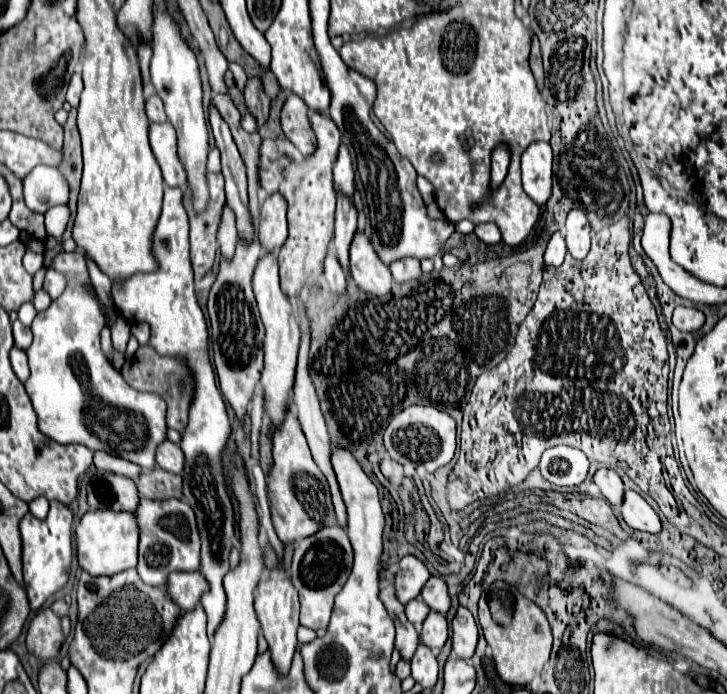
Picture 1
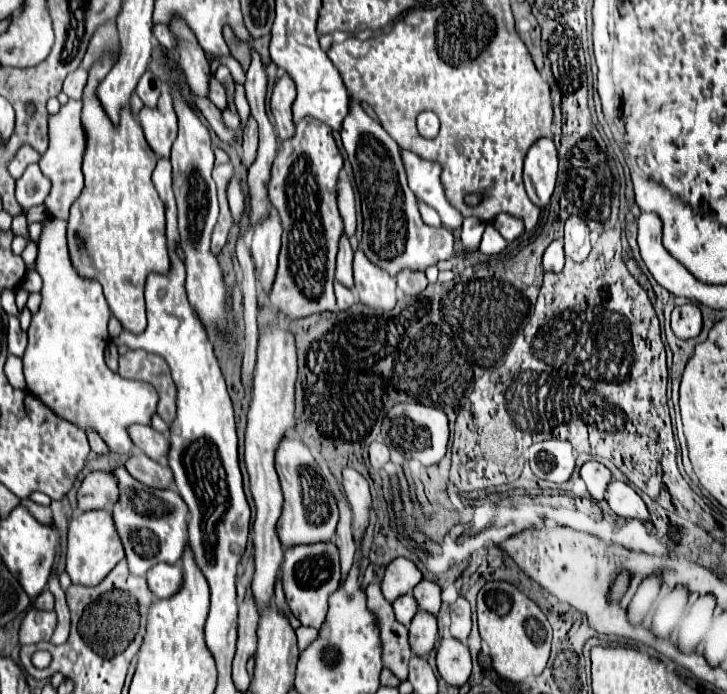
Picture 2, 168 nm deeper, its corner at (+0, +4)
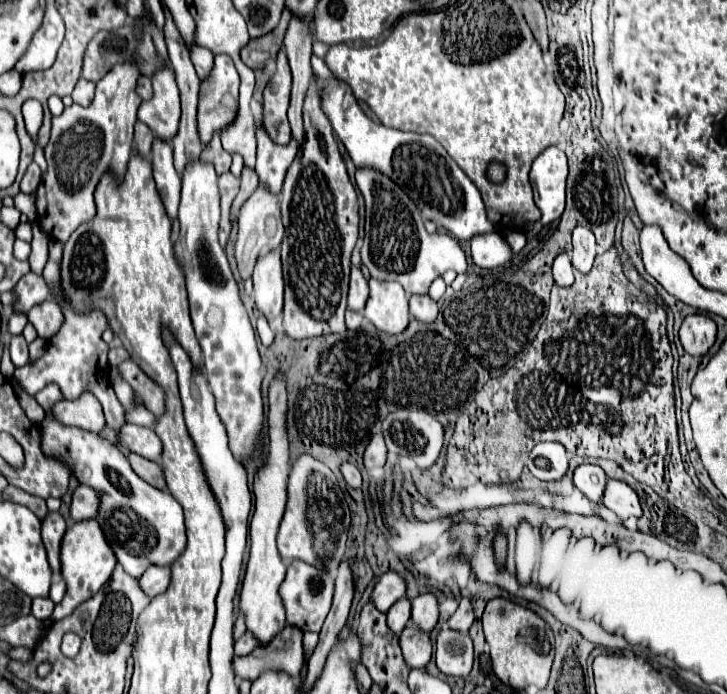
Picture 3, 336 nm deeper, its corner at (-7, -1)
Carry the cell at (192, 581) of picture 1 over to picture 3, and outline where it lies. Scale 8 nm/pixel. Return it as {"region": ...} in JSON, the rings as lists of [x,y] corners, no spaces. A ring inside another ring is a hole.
{"region":[[[153,565],[139,577],[139,585],[141,585],[145,595],[155,597],[159,593],[165,593],[165,589],[169,587],[169,577],[171,577],[171,569],[169,567]]]}

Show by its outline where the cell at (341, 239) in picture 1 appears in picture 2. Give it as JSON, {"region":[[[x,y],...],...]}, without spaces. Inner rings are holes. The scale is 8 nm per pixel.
{"region":[[[342,234],[340,246],[338,246],[338,256],[336,256],[336,280],[342,282],[344,286],[352,288],[354,280],[352,280],[352,246],[348,242],[348,236]]]}

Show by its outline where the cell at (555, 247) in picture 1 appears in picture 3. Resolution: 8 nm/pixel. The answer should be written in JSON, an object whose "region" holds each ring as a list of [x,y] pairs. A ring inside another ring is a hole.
{"region":[[[565,253],[557,255],[557,259],[553,263],[553,279],[559,287],[573,285],[573,267],[571,267],[571,261]]]}

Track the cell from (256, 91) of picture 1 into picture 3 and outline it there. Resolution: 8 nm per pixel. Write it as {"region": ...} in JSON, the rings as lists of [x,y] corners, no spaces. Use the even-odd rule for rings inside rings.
{"region":[[[245,167],[243,175],[241,175],[241,189],[239,189],[239,193],[231,205],[231,221],[233,223],[237,221],[237,213],[239,213],[241,205],[255,193],[255,189],[257,189],[257,173],[253,169]]]}

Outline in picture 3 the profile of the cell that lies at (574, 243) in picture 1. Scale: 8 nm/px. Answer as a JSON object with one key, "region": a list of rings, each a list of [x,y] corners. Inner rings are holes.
{"region":[[[587,227],[573,229],[573,251],[571,263],[579,273],[589,273],[595,259],[595,235]]]}

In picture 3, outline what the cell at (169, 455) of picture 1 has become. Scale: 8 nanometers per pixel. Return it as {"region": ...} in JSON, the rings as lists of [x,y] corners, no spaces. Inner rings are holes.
{"region":[[[123,425],[121,433],[117,435],[119,445],[127,447],[129,451],[151,459],[151,461],[159,461],[161,457],[161,441],[159,437],[153,433],[153,429],[141,427],[141,425]]]}

